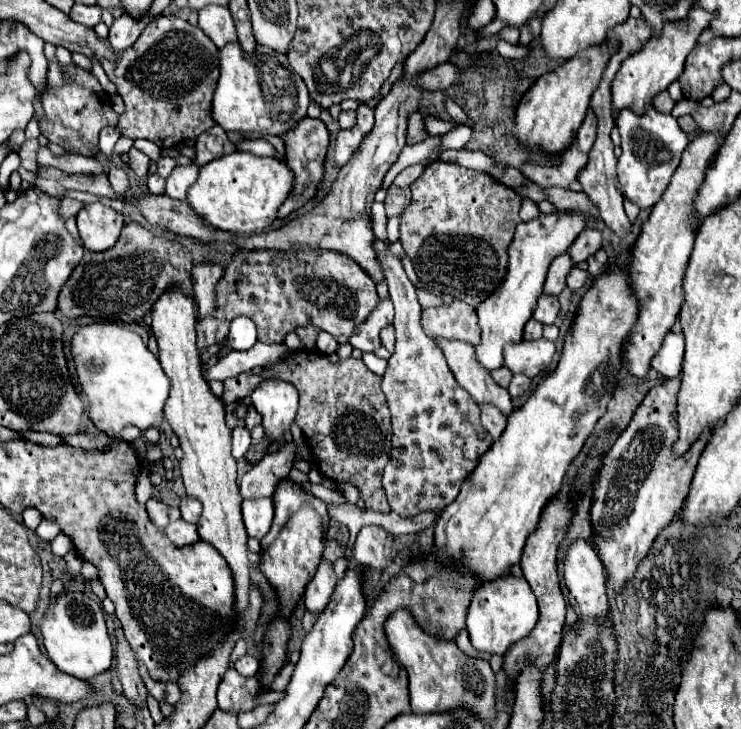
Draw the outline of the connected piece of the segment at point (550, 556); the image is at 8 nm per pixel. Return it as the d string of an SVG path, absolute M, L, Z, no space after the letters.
M553 500L545 506L545 512L541 514L541 524L537 526L537 532L533 532L533 536L529 536L525 550L523 550L523 558L521 558L521 570L525 580L529 582L537 604L539 604L539 620L533 628L533 634L529 634L529 638L519 640L517 644L513 644L513 648L509 648L509 652L505 652L503 656L503 670L505 674L511 678L511 682L517 682L517 676L523 672L525 666L535 666L541 674L545 674L547 666L555 660L557 652L559 652L559 644L561 644L561 632L563 632L563 624L565 624L565 598L561 594L561 586L559 586L559 574L557 574L557 550L559 544L567 532L567 524L571 518L571 504L565 500Z

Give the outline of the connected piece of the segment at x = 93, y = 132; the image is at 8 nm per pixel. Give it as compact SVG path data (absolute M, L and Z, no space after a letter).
M49 62L49 74L47 74L49 90L41 98L45 114L49 116L49 124L39 124L41 134L63 146L67 152L77 152L83 156L95 156L99 152L97 138L99 132L105 126L115 126L119 120L119 114L113 112L109 94L103 92L97 78L75 66L75 64L61 64L61 62Z

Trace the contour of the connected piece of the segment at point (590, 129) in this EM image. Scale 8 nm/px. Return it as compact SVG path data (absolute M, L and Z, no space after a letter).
M587 112L579 132L577 132L577 146L581 152L589 154L589 150L593 148L593 142L595 142L595 132L597 132L597 120L593 120L593 114Z

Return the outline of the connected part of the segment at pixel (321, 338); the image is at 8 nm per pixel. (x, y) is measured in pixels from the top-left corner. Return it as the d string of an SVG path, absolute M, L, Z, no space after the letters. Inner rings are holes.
M319 332L319 334L317 334L317 350L319 350L319 352L331 354L331 352L335 352L337 346L337 340L333 340L333 337L329 336L327 332ZM331 342L333 342L333 344L331 344Z

